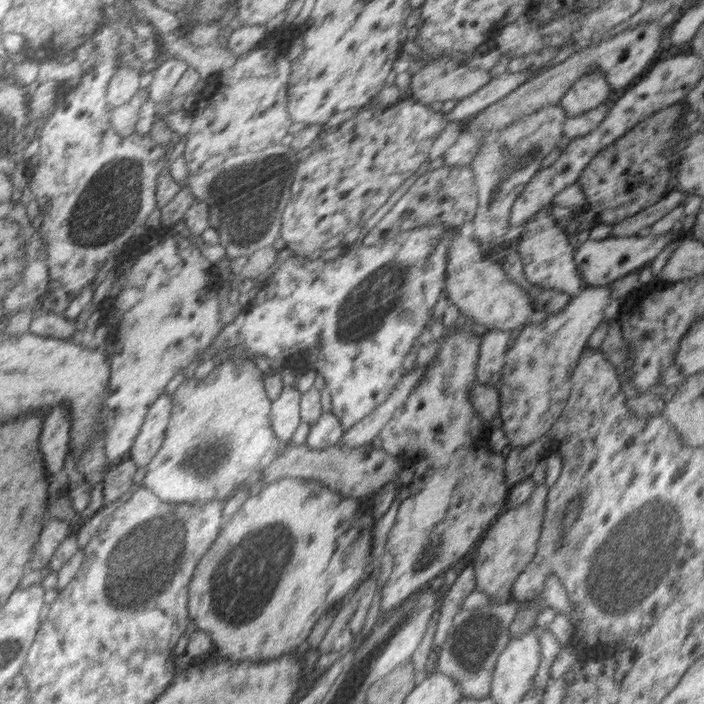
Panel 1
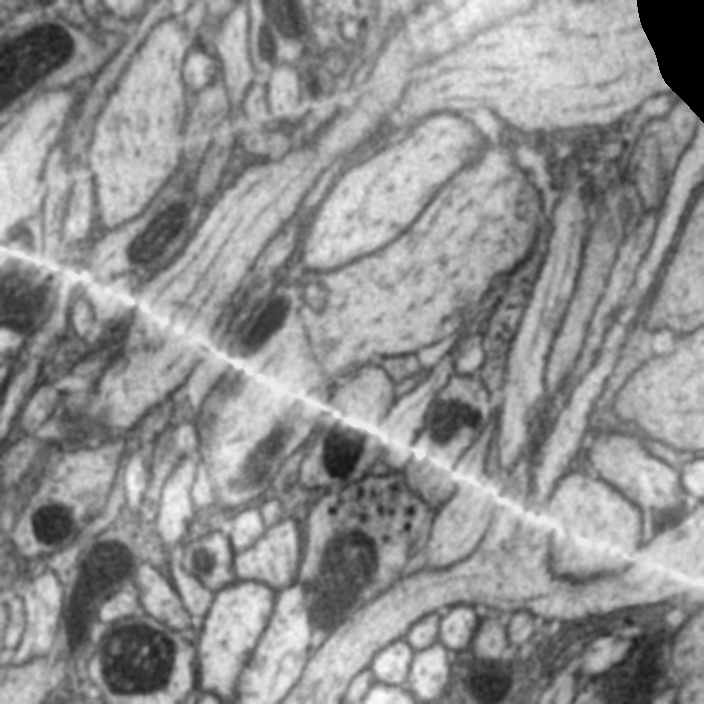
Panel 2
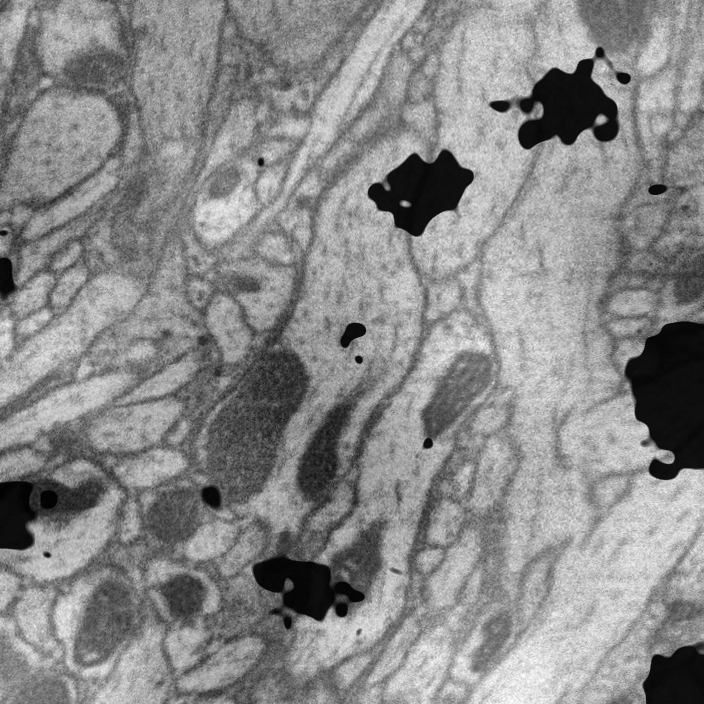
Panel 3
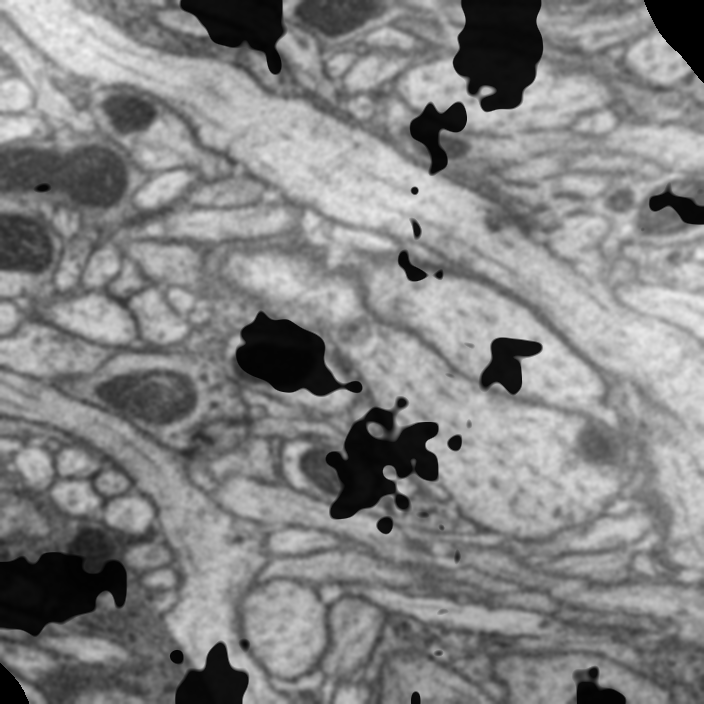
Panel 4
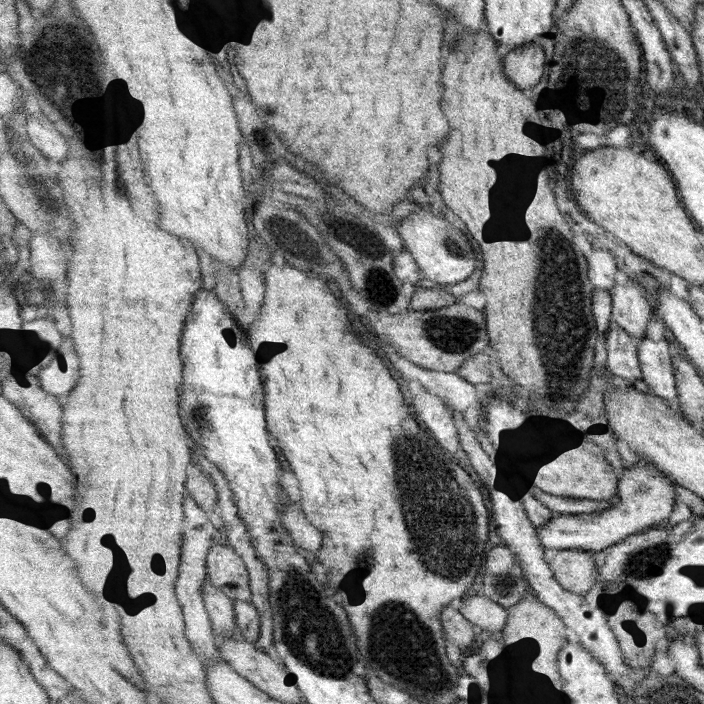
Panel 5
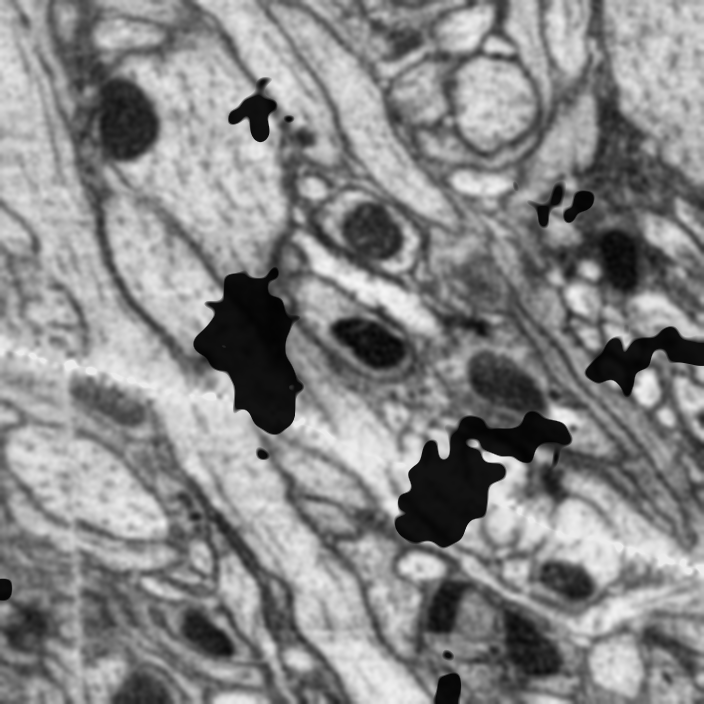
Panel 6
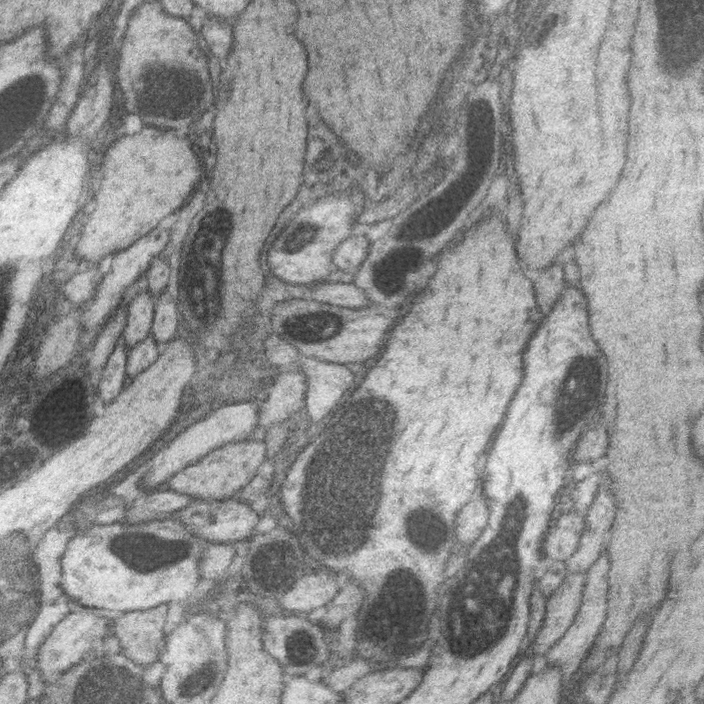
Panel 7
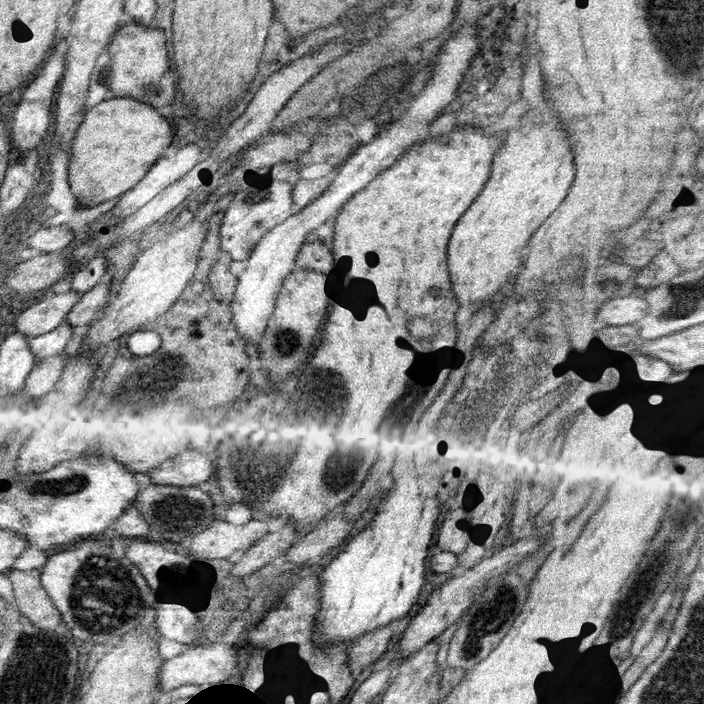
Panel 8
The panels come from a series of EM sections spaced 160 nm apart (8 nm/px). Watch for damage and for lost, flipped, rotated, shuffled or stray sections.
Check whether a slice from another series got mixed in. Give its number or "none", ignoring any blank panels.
1

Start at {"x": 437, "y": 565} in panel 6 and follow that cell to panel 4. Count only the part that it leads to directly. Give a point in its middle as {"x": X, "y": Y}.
{"x": 159, "y": 190}

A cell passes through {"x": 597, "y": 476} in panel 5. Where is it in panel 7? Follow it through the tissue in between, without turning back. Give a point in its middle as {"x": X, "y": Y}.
{"x": 221, "y": 474}

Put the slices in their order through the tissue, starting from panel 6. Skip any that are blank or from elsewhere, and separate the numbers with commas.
6, 4, 2, 8, 3, 7, 5

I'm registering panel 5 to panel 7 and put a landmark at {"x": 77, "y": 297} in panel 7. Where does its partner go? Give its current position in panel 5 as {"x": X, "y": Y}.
{"x": 703, "y": 309}

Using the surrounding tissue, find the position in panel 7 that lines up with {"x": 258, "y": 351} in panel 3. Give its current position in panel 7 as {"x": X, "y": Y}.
{"x": 345, "y": 391}

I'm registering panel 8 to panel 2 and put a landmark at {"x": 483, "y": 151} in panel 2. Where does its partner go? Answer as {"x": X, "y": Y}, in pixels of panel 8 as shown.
{"x": 519, "y": 142}

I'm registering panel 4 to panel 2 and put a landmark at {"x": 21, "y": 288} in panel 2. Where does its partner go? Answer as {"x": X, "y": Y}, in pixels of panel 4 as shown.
{"x": 345, "y": 0}

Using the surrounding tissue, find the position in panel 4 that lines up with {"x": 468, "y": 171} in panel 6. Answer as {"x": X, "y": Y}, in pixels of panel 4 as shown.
{"x": 286, "y": 558}

